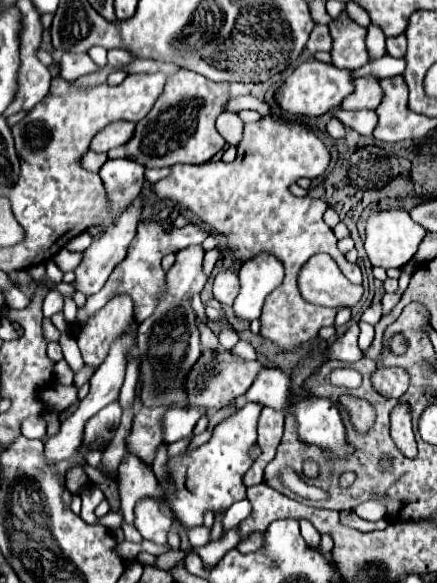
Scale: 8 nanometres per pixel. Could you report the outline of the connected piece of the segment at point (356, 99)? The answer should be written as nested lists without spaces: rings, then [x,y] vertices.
[[[364,76],[364,78],[356,78],[356,90],[344,98],[342,106],[344,110],[376,110],[378,104],[382,102],[382,86],[380,86],[380,78],[378,76]]]

